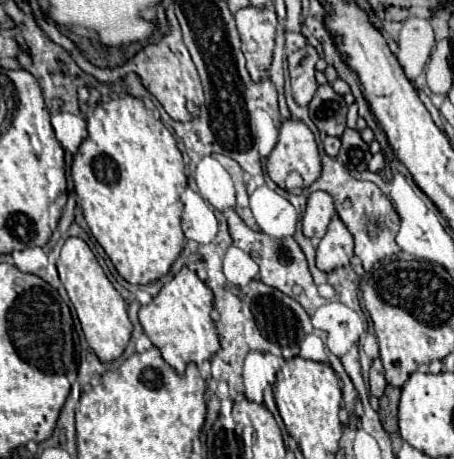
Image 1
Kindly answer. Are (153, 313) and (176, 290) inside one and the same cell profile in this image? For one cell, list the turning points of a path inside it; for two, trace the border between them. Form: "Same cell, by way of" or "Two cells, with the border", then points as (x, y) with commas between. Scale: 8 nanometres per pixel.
Same cell, by way of (175, 299)

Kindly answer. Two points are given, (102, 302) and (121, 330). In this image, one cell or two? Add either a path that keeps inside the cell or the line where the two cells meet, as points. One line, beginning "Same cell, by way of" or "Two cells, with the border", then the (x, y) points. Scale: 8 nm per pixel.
Same cell, by way of (106, 317)

